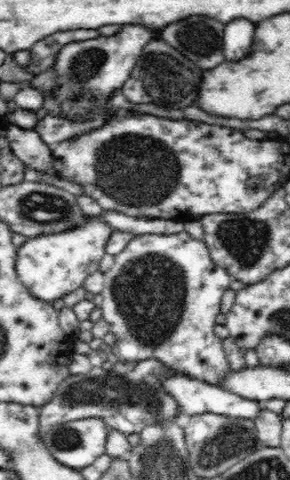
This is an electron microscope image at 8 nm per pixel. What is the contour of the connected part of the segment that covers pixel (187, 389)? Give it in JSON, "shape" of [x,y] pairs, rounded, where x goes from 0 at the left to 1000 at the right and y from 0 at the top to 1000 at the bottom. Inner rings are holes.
{"shape":[[[597,779],[555,792],[566,815],[586,823],[617,846],[617,865],[641,863],[669,867],[686,863],[745,863],[779,867],[786,871],[821,871],[828,875],[869,875],[876,879],[890,865],[907,856],[903,840],[845,831],[821,821],[807,821],[772,806],[731,802],[724,798],[655,788],[641,781]]]}

